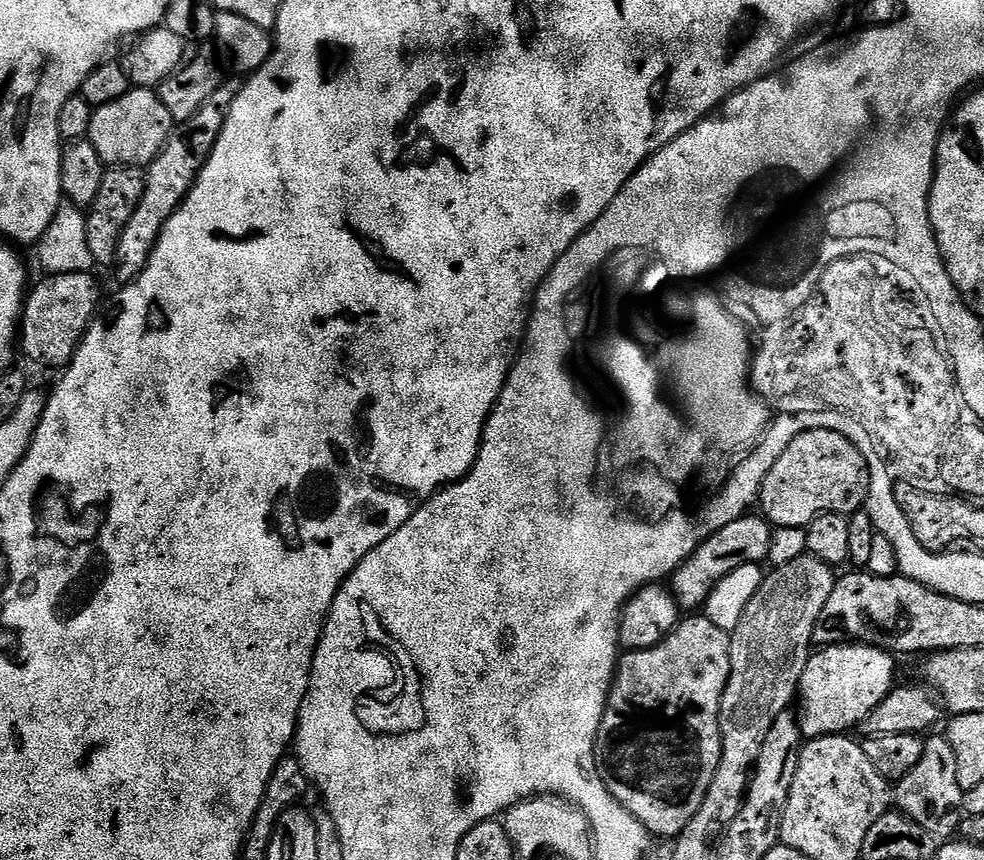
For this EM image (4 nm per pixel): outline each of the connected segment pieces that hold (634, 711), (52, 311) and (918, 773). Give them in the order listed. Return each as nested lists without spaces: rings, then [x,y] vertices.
[[[707,615],[689,616],[689,620],[681,619],[679,626],[658,646],[637,652],[628,650],[621,655],[596,739],[598,760],[612,797],[637,816],[653,837],[679,836],[694,814],[698,814],[722,758],[720,703],[730,678],[732,638],[714,626]]]
[[[92,272],[48,274],[36,289],[33,287],[27,293],[18,344],[21,349],[24,347],[24,352],[30,359],[41,360],[44,364],[60,364],[59,366],[71,362],[80,339],[92,325],[102,304],[100,288],[94,277]]]
[[[929,735],[924,741],[924,757],[914,770],[898,780],[898,806],[905,815],[930,830],[937,838],[948,838],[952,831],[965,819],[965,788],[958,782],[958,766],[952,743],[947,735]]]

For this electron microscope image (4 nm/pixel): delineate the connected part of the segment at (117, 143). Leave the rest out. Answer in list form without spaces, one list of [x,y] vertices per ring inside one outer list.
[[[132,86],[129,89],[129,92],[121,91],[105,99],[108,101],[93,111],[92,121],[86,133],[86,139],[98,150],[98,154],[108,166],[151,164],[174,131],[170,110],[166,110],[166,106],[152,88]]]

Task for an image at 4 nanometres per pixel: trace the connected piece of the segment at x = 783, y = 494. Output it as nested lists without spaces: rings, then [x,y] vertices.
[[[815,428],[798,434],[790,446],[774,462],[770,474],[760,491],[759,507],[763,515],[777,529],[800,528],[808,525],[827,512],[851,514],[859,512],[868,503],[870,482],[874,472],[868,469],[869,457],[843,431],[835,428]]]

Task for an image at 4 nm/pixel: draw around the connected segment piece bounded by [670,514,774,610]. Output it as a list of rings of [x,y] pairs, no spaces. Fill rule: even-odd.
[[[752,515],[740,516],[734,522],[722,526],[722,530],[713,532],[712,536],[702,541],[698,550],[694,550],[694,554],[690,554],[690,558],[686,558],[686,562],[682,562],[682,566],[678,566],[678,570],[672,573],[670,587],[681,609],[703,609],[714,586],[718,586],[718,582],[722,582],[726,574],[738,570],[738,566],[743,564],[760,564],[771,554],[773,525],[763,515]]]

